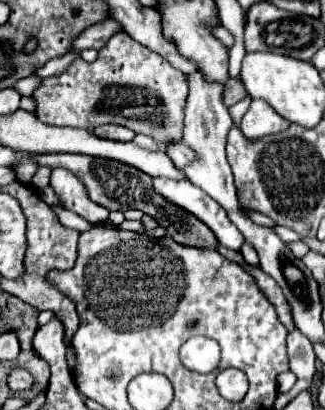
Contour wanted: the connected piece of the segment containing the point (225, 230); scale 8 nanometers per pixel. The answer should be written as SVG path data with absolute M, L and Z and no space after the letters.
M154 177L152 185L158 195L166 197L166 201L178 205L180 209L186 209L186 213L194 213L194 217L204 221L222 245L240 249L244 243L242 233L238 233L236 225L226 217L226 211L212 197L206 197L202 189L192 185L188 179L174 181L164 177Z

